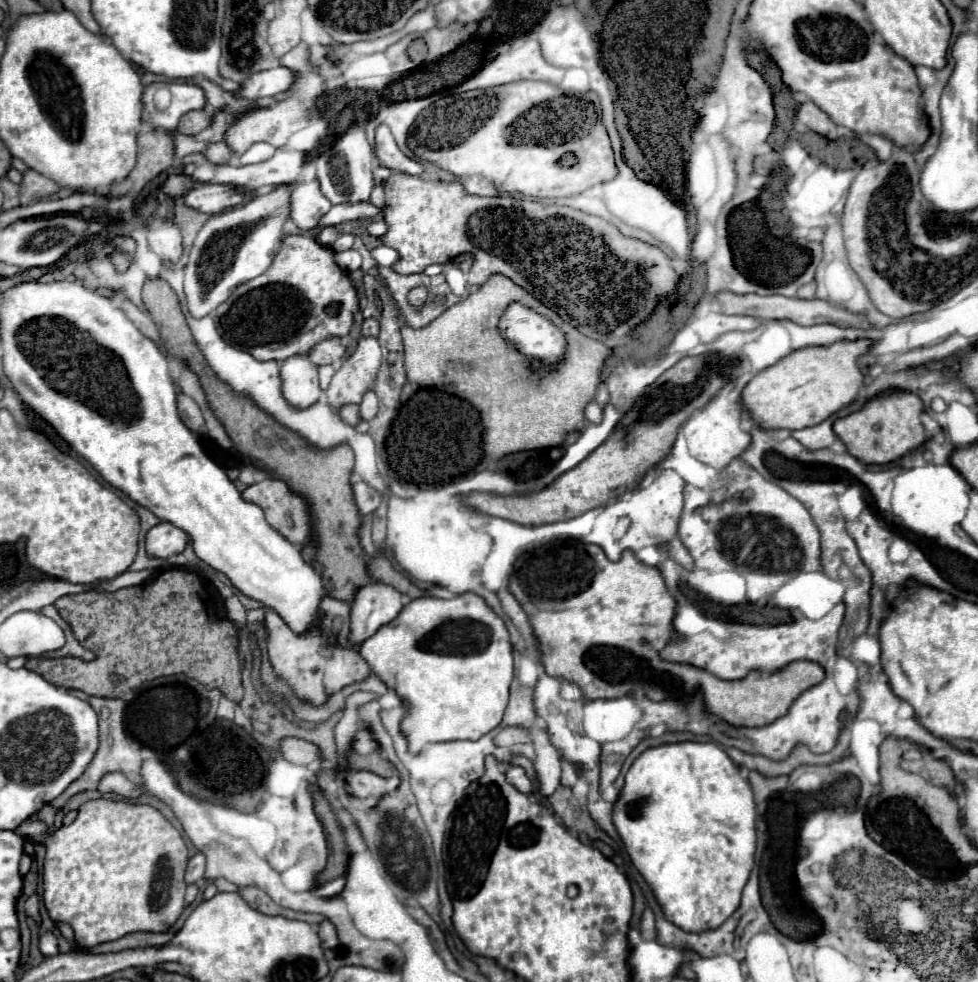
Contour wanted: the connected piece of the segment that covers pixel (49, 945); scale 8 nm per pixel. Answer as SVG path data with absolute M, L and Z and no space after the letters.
M45 933L39 941L39 947L41 947L41 953L45 957L53 957L59 953L59 947L57 947L57 937L53 933Z

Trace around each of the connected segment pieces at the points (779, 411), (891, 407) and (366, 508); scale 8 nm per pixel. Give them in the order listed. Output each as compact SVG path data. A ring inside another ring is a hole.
M867 339L839 341L831 347L805 347L789 353L775 365L757 373L741 391L743 407L761 429L801 429L821 423L847 403L851 403L863 383L859 357L869 349Z
M895 391L895 393L881 393L869 399L859 411L841 417L833 423L835 435L845 443L847 453L857 457L863 463L889 463L899 459L901 455L917 449L925 443L925 429L921 425L923 403L915 393L909 391Z
M359 481L353 485L353 499L355 499L359 515L369 515L381 505L381 493L377 493L365 481Z

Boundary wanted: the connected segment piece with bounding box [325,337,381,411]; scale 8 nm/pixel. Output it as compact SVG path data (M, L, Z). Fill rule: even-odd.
M363 337L355 353L345 359L343 367L333 375L325 399L339 411L341 405L361 403L367 391L375 389L375 375L381 367L381 347L375 337Z

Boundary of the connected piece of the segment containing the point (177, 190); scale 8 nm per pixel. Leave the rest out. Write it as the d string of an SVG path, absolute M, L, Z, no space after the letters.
M171 173L171 175L167 175L167 179L161 183L161 191L165 191L167 195L177 197L177 195L189 191L193 185L195 185L195 183L193 183L189 177L185 177L185 175L177 175L177 173Z

